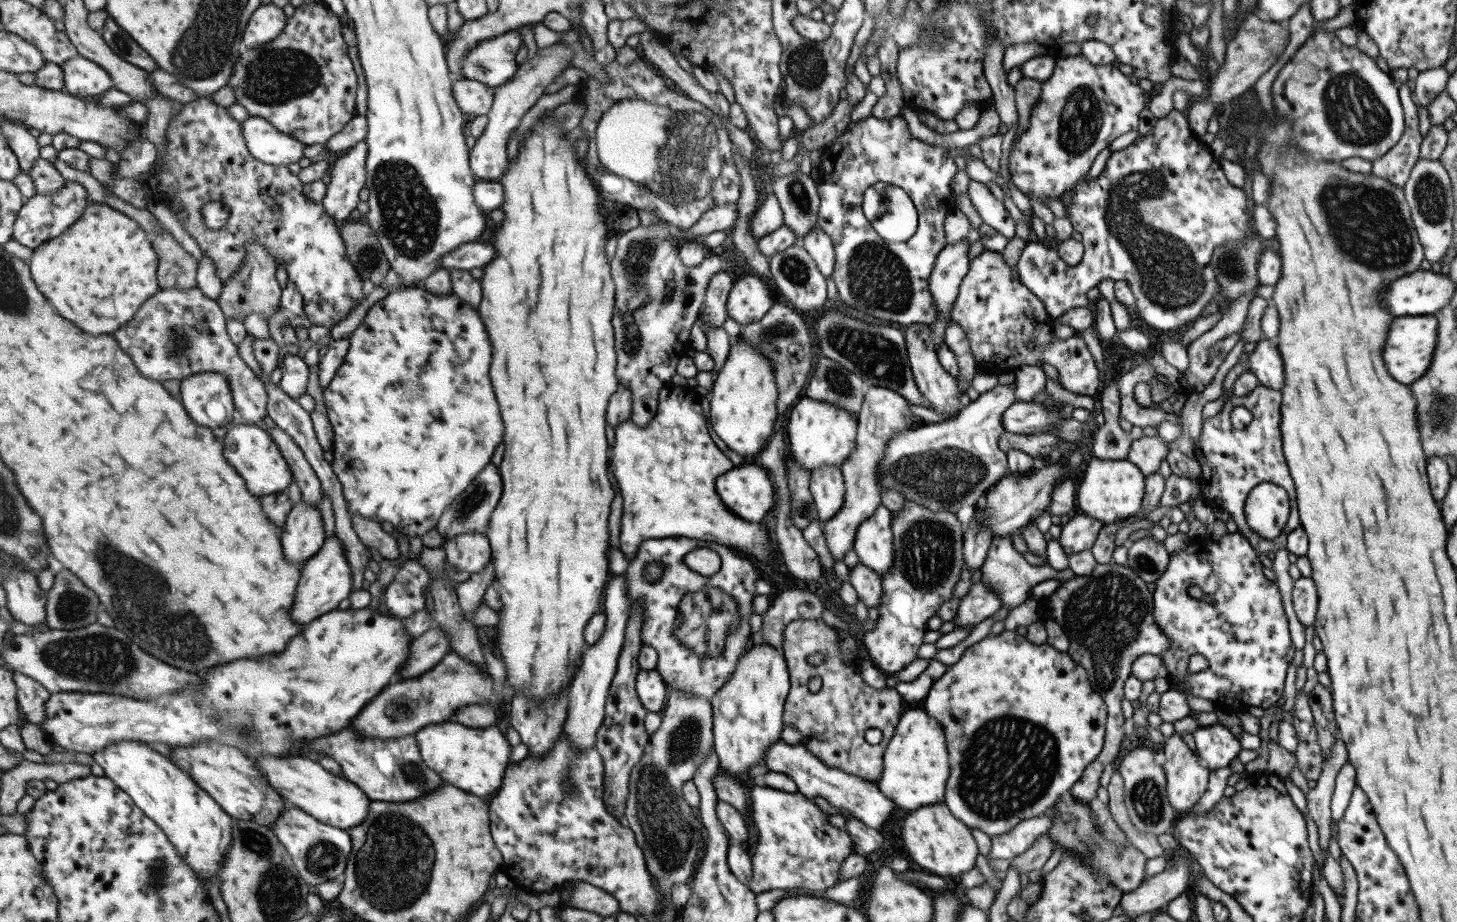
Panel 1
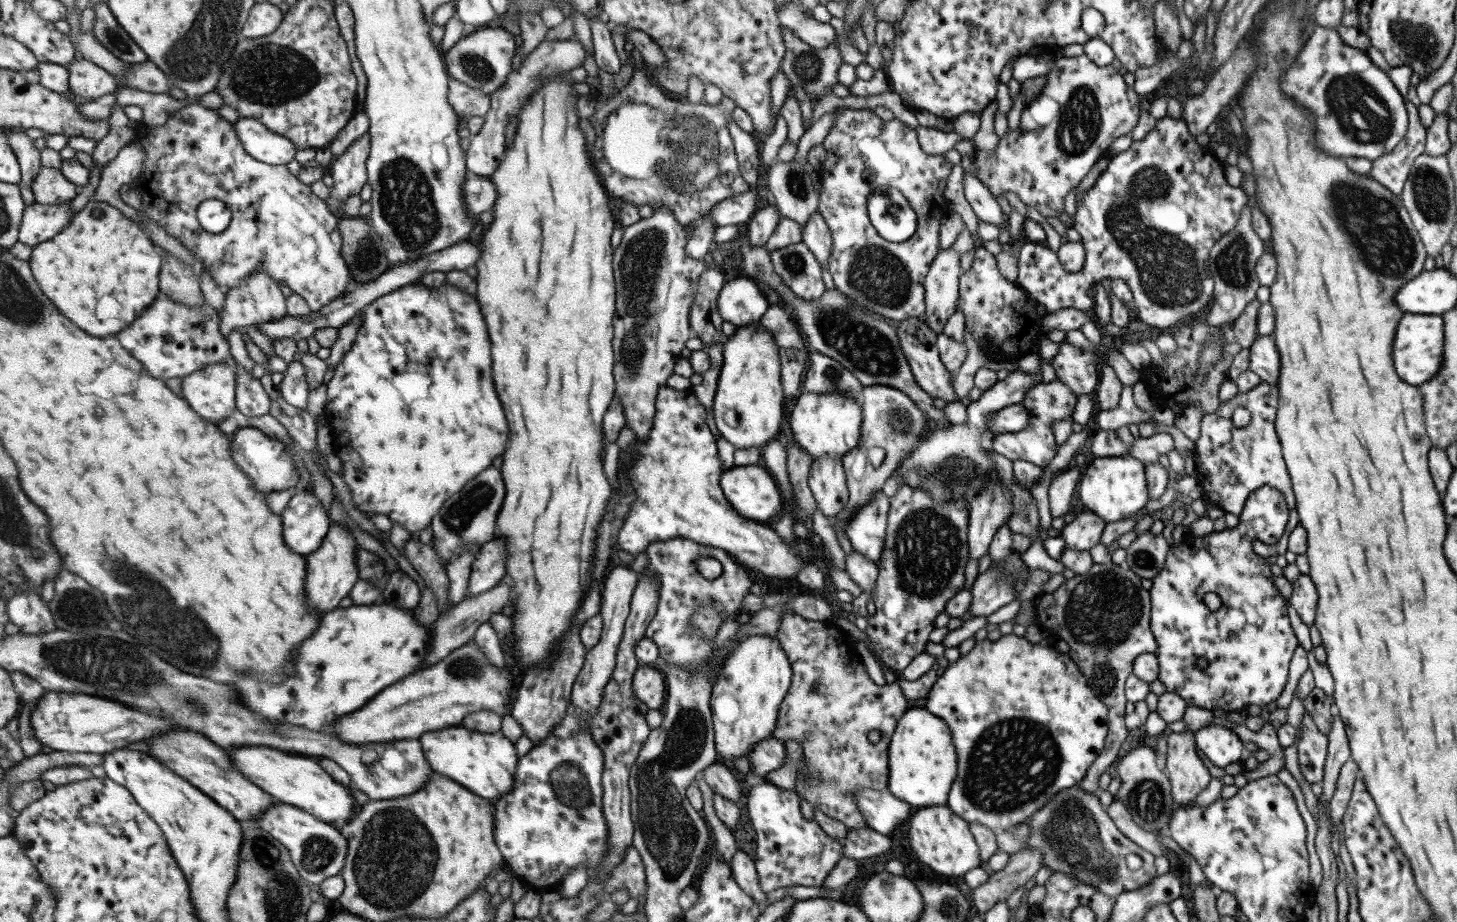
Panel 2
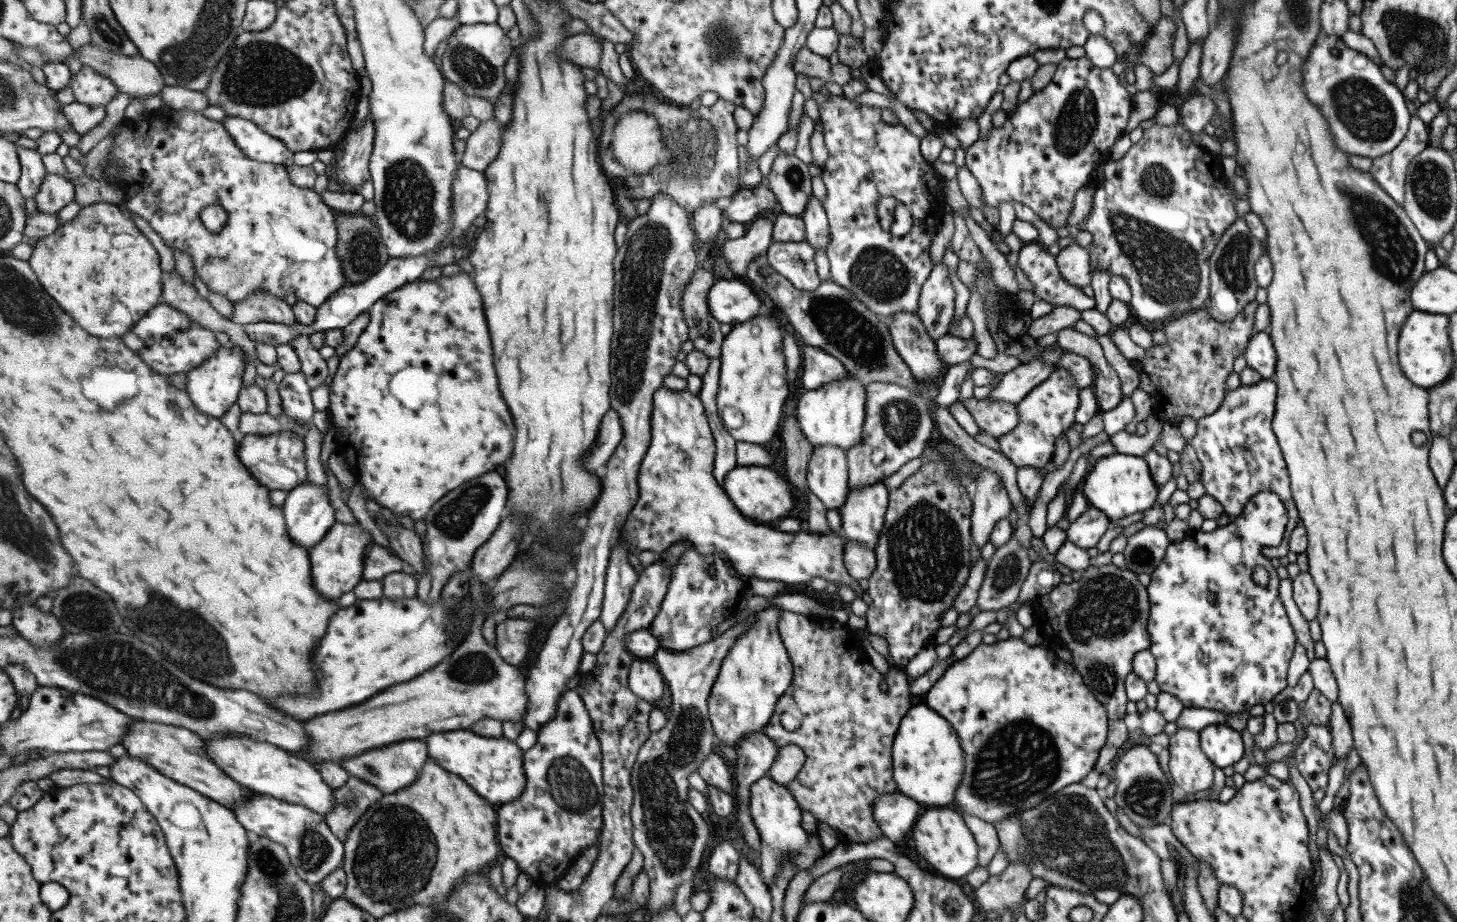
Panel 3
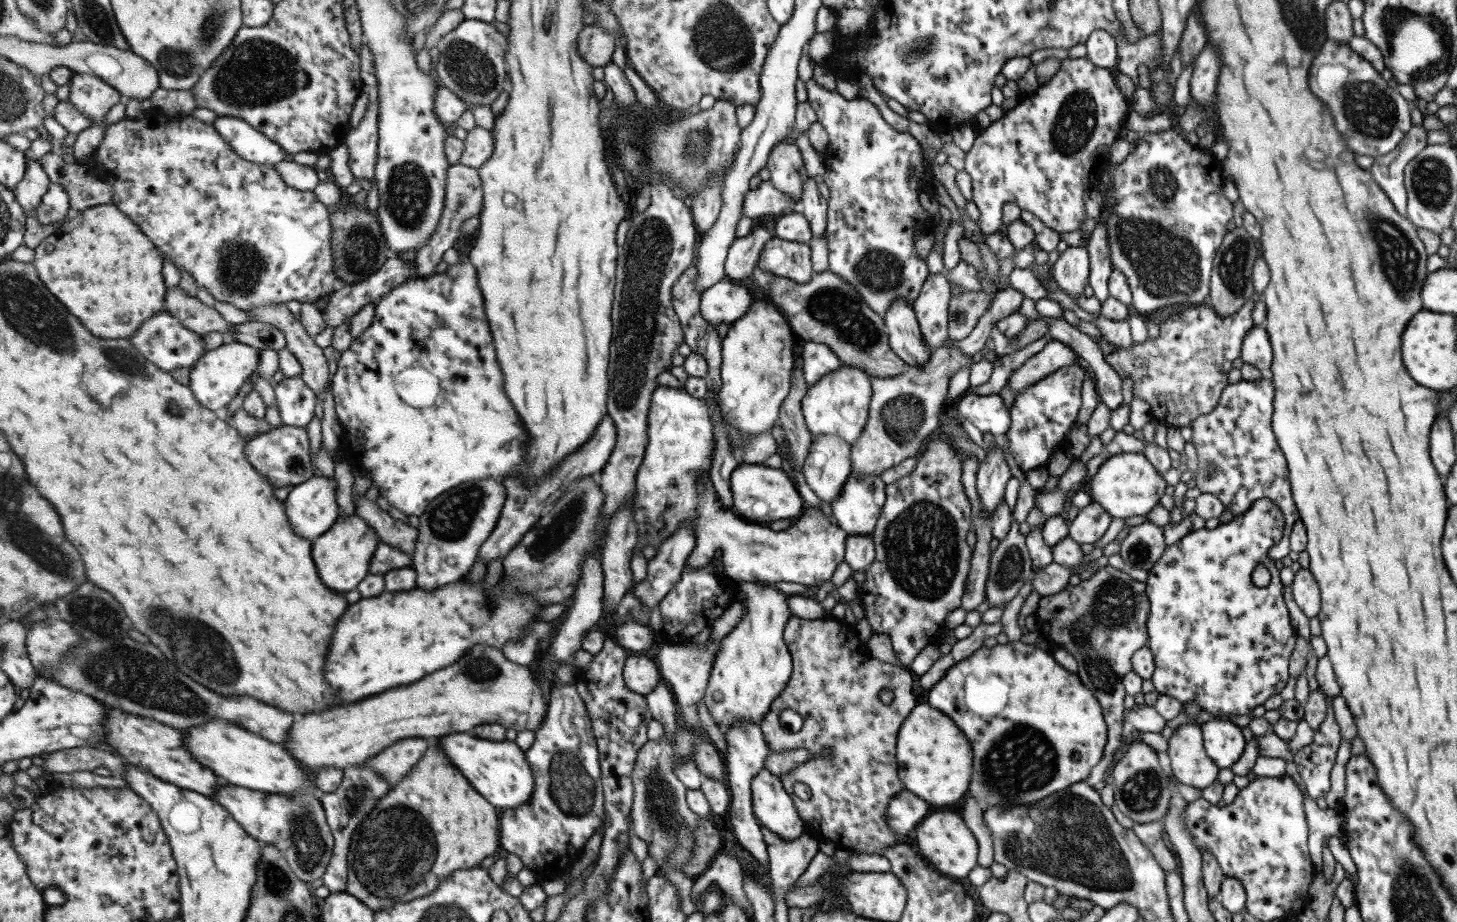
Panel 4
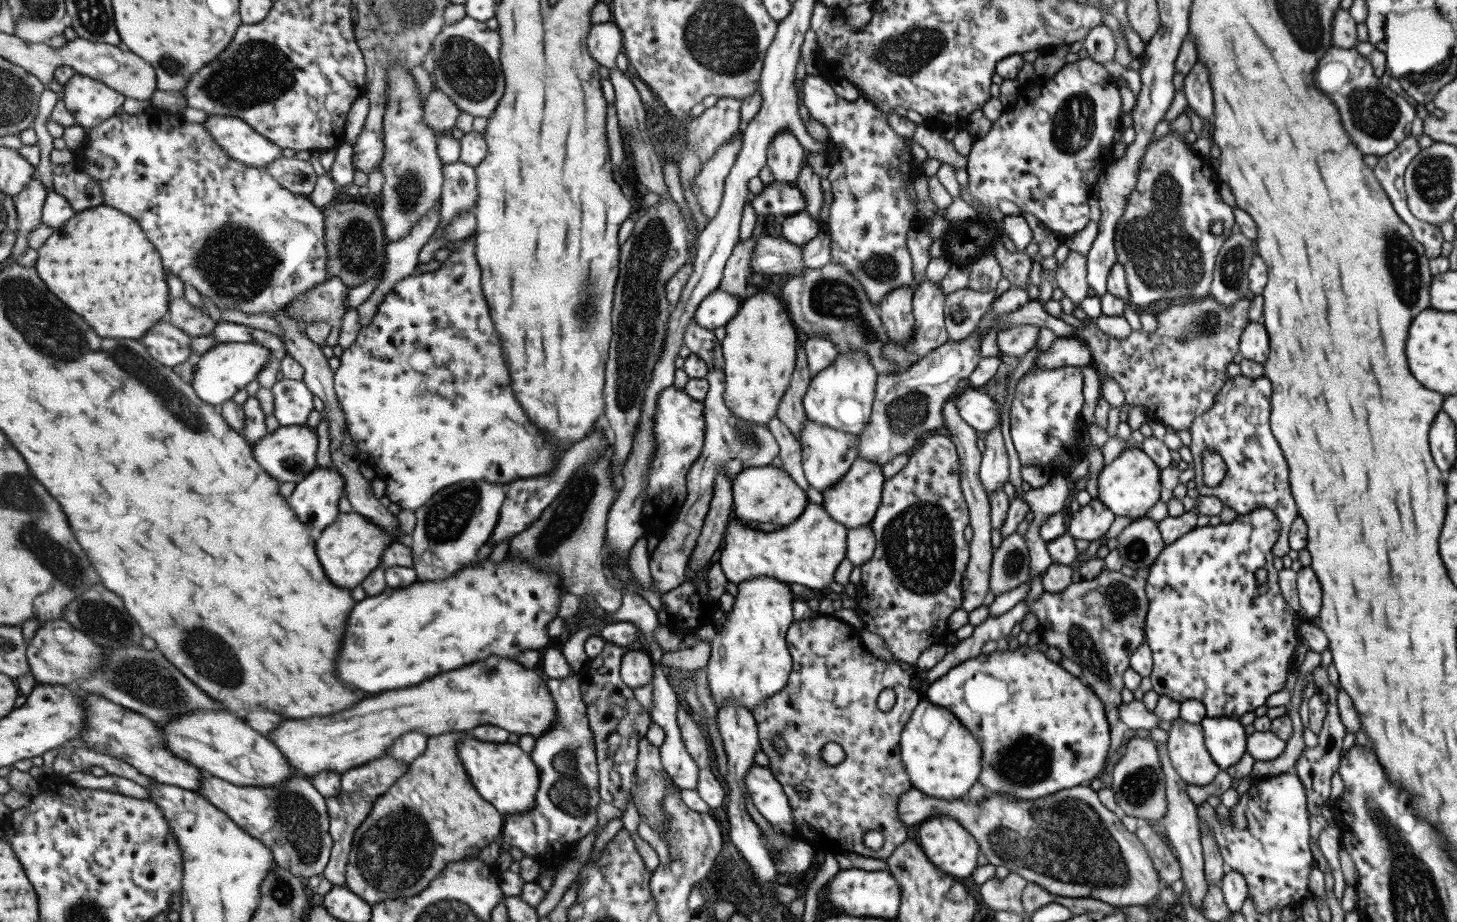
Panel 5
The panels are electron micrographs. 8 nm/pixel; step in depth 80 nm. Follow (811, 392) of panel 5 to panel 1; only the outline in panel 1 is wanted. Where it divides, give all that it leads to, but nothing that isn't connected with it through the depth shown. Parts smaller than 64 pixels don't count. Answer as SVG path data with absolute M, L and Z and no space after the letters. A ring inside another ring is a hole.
M801 395L798 401L791 406L787 420L786 432L789 440L787 456L809 472L823 465L839 467L854 449L856 419L853 413L844 408Z

